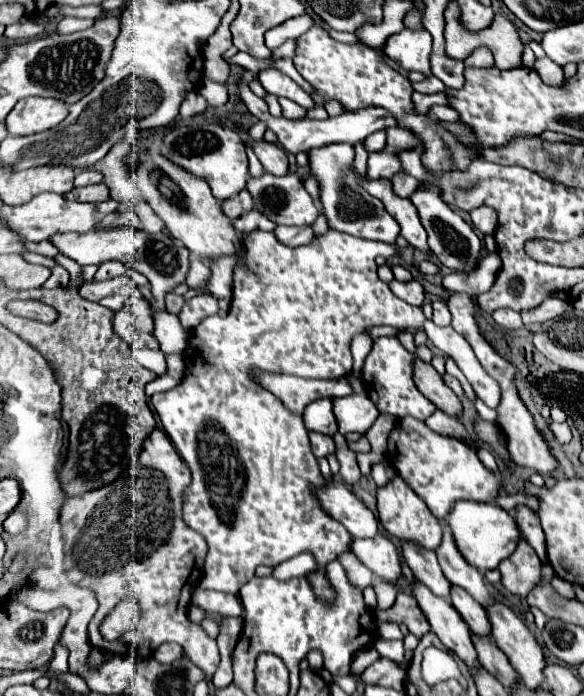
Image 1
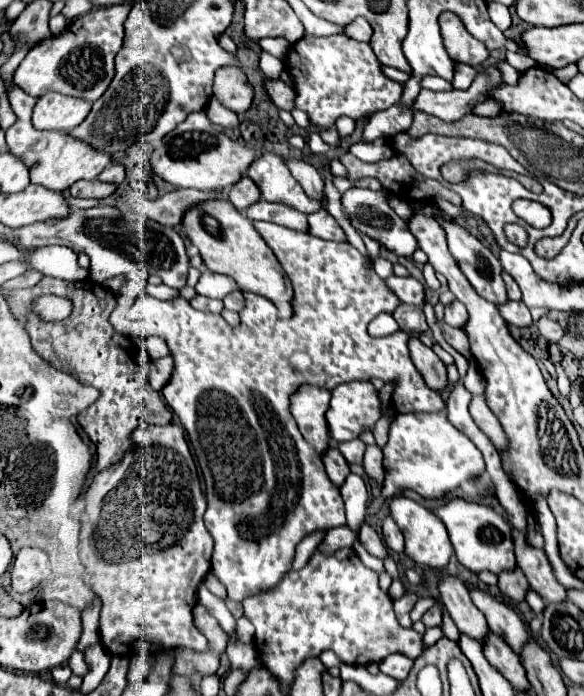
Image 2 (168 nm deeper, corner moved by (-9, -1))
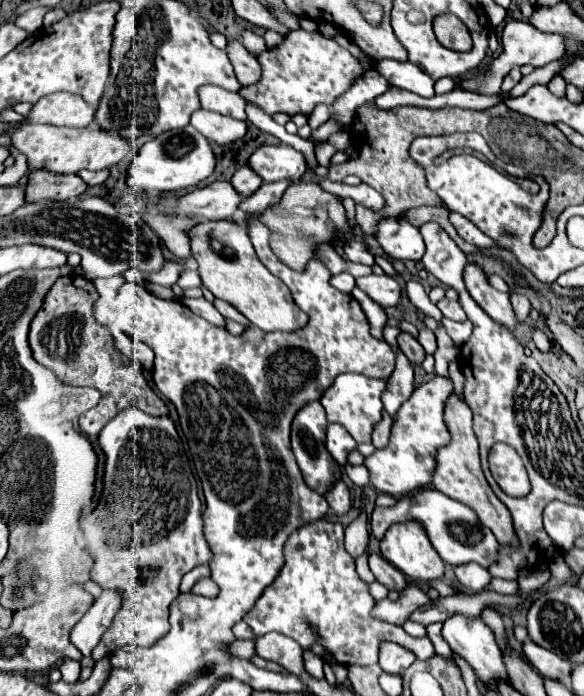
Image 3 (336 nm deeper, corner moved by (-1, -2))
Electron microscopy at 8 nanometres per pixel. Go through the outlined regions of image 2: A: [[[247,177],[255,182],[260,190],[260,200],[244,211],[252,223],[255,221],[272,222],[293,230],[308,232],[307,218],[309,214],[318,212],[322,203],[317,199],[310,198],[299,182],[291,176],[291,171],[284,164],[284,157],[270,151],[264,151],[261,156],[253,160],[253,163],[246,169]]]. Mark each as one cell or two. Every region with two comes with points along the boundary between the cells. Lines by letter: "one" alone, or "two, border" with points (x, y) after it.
A: two, border (260, 199), (287, 204), (307, 217)

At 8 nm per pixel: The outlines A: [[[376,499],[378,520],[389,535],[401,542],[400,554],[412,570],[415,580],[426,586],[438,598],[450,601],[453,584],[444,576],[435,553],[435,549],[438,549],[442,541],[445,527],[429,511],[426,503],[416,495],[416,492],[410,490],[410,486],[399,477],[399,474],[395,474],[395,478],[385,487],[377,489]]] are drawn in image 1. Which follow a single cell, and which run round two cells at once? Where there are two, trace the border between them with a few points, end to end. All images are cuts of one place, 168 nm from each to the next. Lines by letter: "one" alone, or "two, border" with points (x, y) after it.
A: two, border (401, 542), (413, 542), (424, 549), (434, 551)

